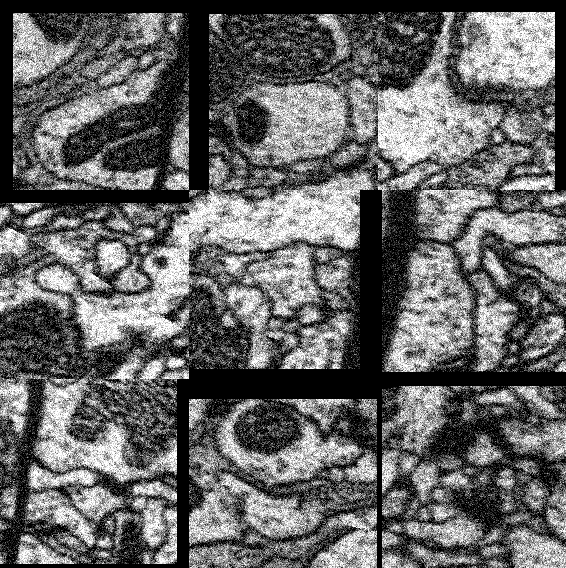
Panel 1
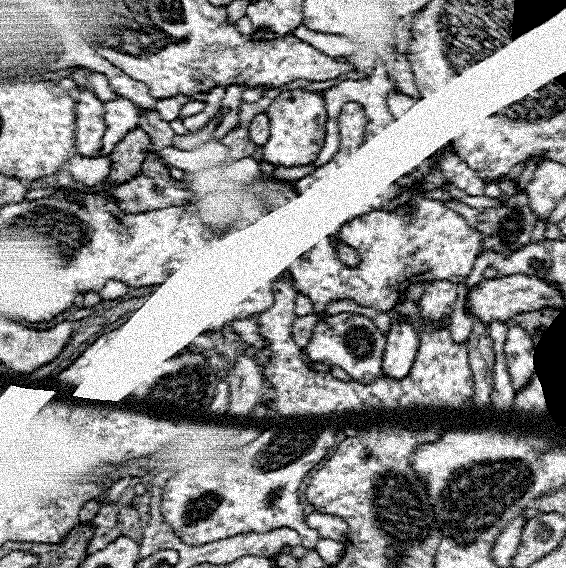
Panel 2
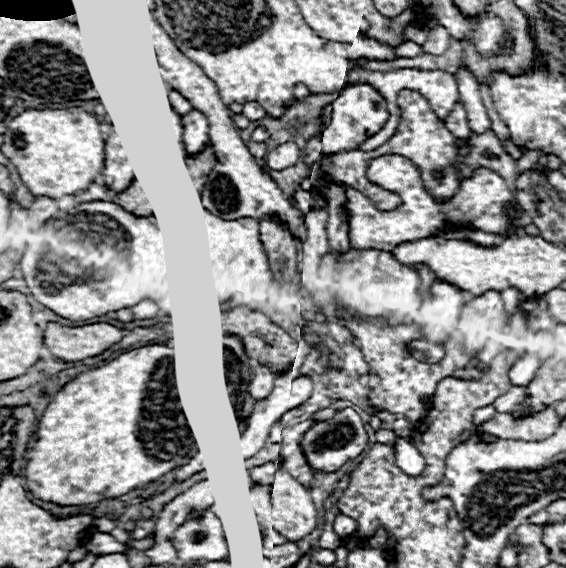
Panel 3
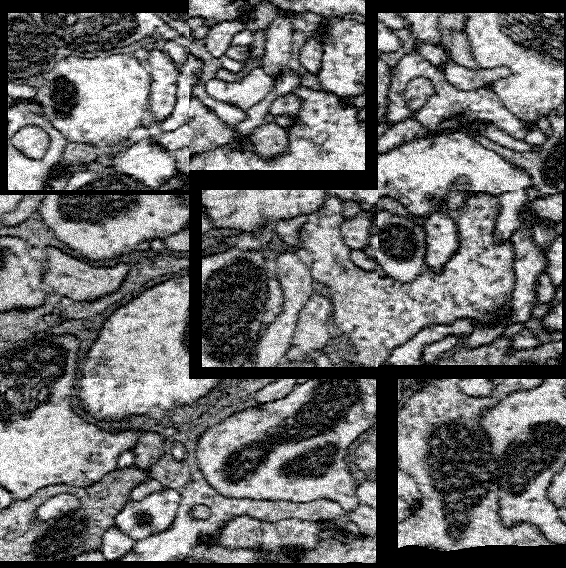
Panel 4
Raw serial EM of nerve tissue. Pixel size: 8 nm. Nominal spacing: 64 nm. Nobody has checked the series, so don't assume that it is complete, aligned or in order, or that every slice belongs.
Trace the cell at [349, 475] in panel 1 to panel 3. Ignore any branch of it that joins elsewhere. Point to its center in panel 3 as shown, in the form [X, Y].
[146, 310]

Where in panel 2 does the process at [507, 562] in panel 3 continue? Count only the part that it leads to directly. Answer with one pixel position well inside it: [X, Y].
[505, 548]

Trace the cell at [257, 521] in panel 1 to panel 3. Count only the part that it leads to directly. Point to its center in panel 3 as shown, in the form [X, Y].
[87, 342]

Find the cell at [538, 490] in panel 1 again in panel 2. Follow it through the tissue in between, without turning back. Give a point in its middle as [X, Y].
[259, 130]

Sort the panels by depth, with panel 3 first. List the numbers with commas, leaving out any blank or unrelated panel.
3, 2, 4, 1

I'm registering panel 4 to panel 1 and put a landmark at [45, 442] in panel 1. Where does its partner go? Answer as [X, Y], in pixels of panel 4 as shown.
[469, 39]

